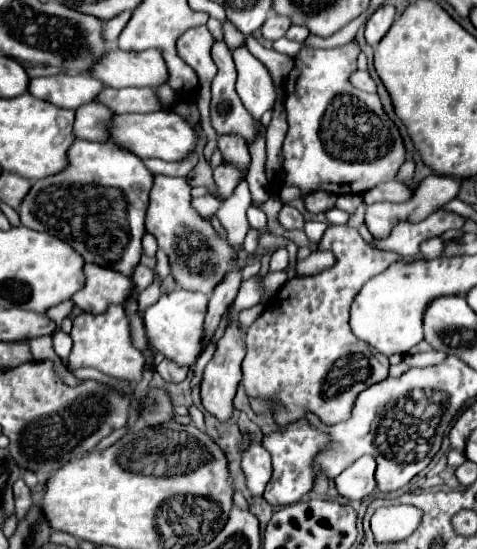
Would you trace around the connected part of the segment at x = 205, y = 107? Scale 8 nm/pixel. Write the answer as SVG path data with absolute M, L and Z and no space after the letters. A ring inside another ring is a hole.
M197 26L189 28L179 40L177 40L177 52L179 56L197 72L199 76L199 94L201 100L197 102L199 114L201 115L202 134L206 136L208 142L204 148L204 156L209 162L211 156L217 148L218 135L211 126L210 102L211 102L211 82L215 78L217 66L211 58L211 46L215 38L207 30L207 26Z

